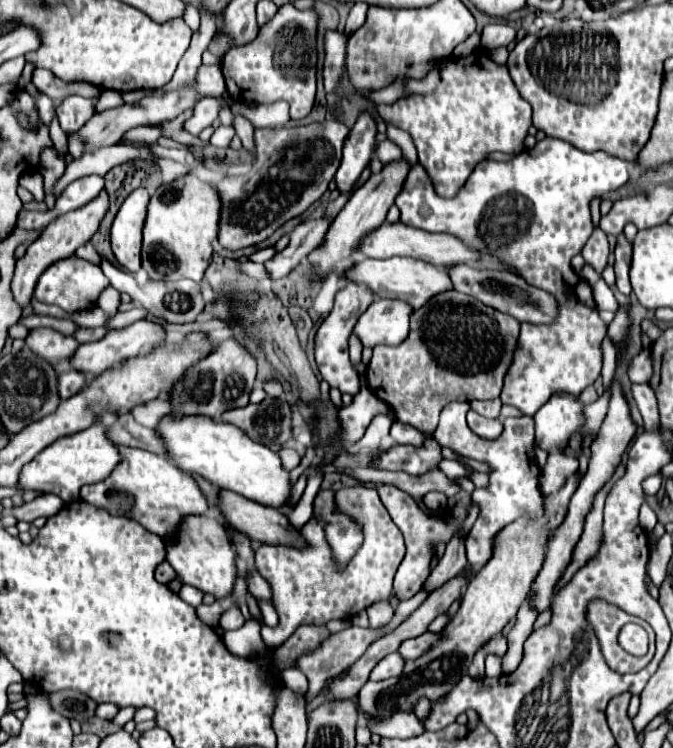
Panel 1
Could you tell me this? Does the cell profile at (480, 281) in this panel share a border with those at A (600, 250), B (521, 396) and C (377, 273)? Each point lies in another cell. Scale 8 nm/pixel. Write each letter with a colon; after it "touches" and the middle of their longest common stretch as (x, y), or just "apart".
A: apart
B: touches (544, 291)
C: touches (450, 278)

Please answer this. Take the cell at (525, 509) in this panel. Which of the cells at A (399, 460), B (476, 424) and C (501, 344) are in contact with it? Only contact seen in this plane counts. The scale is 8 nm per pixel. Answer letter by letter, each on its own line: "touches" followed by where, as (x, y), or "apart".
A: touches (437, 442)
B: touches (478, 434)
C: touches (443, 408)

